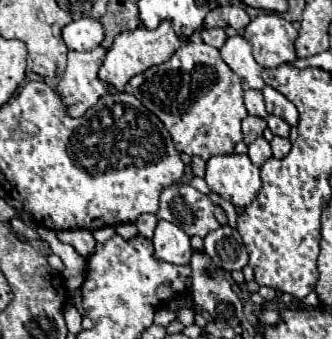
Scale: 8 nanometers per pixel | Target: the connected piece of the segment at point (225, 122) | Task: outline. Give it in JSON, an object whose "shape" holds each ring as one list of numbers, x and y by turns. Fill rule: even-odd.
{"shape":[[200,38,184,42,168,62,160,66,152,66,144,74,134,76,130,80,130,86,132,86,132,94,162,120,178,152,186,152,188,156,196,154,202,160,208,160,210,156,216,154,230,154,234,146,242,140,240,122,248,112,242,102,244,90,240,86,240,80,236,80,236,74,226,66,226,62,220,56,220,50,204,44]]}

